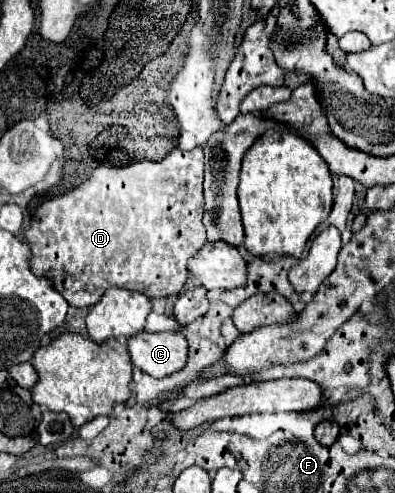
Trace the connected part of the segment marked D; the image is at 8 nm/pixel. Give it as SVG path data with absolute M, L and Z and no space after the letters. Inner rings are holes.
M175 148L163 160L135 160L121 168L101 164L77 188L43 202L35 210L29 228L23 232L31 250L29 268L35 276L51 280L53 288L69 302L69 306L77 308L97 304L103 292L113 286L137 290L149 298L177 296L189 276L185 272L189 256L199 252L207 242L206 229L201 222L204 213L204 153L199 149L183 153Z

